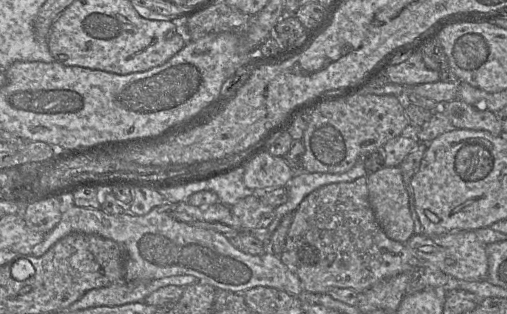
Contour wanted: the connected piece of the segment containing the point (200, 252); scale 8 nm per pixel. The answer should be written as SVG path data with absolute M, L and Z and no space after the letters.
M170 202L164 206L162 204L141 216L130 211L111 215L101 208L68 205L60 222L33 248L31 254L35 257L42 256L56 242L72 232L98 234L119 243L125 249L126 281L192 275L201 283L233 293L243 294L255 287L272 287L297 297L305 293L299 278L284 265L280 256L270 251L262 255L246 254L234 247L230 238L220 232L178 221L171 214L171 207L165 208L169 204Z

